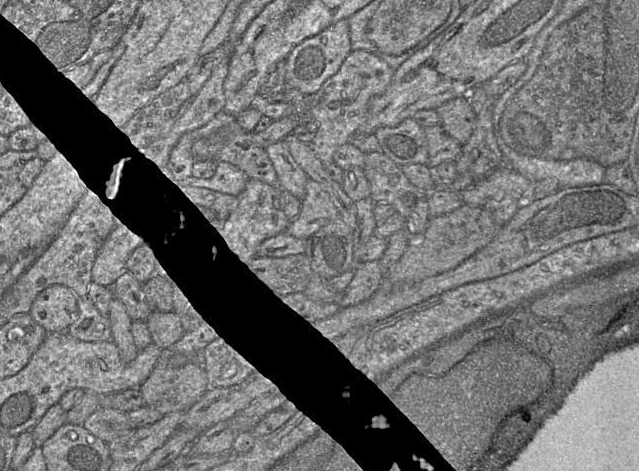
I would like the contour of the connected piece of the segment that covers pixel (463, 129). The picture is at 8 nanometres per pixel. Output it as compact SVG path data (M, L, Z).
M468 96L450 99L439 106L436 111L445 132L460 144L465 144L473 133L477 118Z

